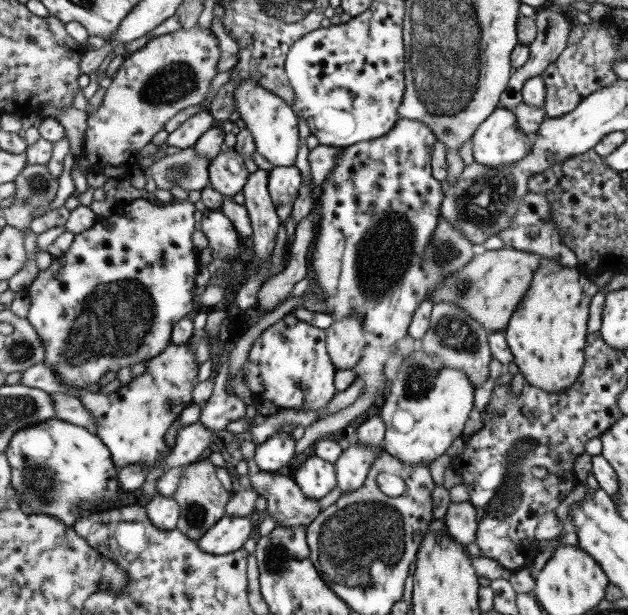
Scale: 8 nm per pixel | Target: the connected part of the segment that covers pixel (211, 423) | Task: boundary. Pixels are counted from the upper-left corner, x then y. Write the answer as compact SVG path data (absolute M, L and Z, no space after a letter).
M228 359L221 365L213 380L213 389L201 406L196 422L200 422L208 431L218 432L227 426L228 422L241 420L245 415L245 403L241 398L227 394L224 390L224 378L227 373Z

